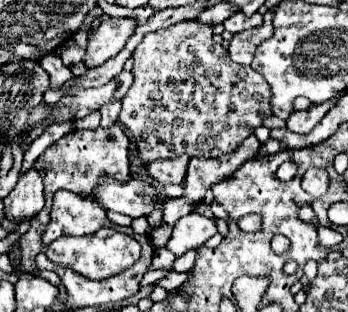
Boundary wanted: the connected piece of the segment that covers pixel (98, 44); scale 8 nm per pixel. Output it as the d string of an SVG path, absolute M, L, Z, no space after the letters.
M131 17L103 21L97 27L97 31L89 37L85 65L97 67L103 65L107 59L115 57L125 47L125 43L129 41L129 37L135 33L137 27L139 27L137 19Z

